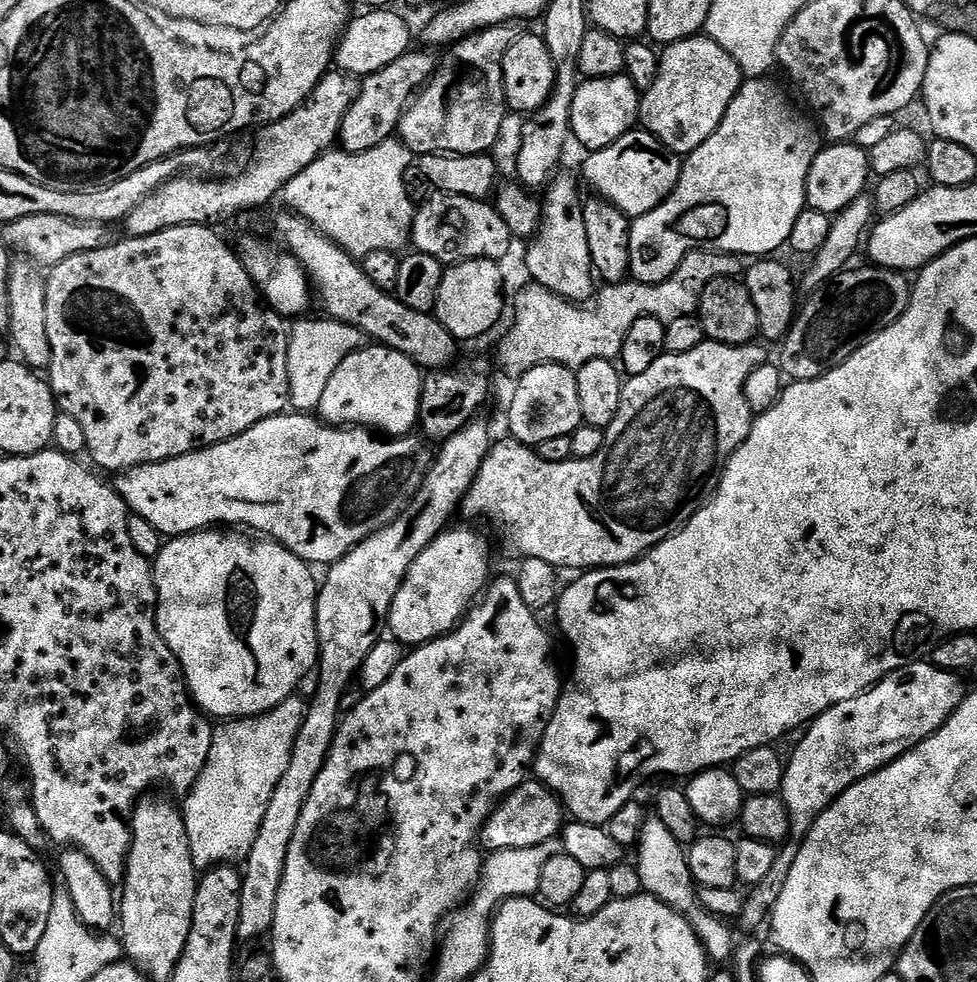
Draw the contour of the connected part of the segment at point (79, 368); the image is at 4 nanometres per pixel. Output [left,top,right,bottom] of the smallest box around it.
[44,224,290,474]

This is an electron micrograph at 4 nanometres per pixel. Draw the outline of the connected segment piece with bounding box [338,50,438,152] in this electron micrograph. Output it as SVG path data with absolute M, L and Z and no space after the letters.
M409 50L402 54L402 58L390 62L390 66L363 77L358 98L354 98L350 110L346 110L346 118L342 118L338 144L343 151L374 150L374 146L382 146L382 142L397 135L402 114L412 103L416 93L431 80L438 67L437 57L432 57L435 55L431 51L416 51Z

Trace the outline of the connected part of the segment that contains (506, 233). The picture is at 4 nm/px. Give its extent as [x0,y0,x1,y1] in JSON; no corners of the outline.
[411,194,514,266]

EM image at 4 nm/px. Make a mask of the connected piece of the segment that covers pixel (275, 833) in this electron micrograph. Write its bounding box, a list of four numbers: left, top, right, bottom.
[236,422,494,941]

